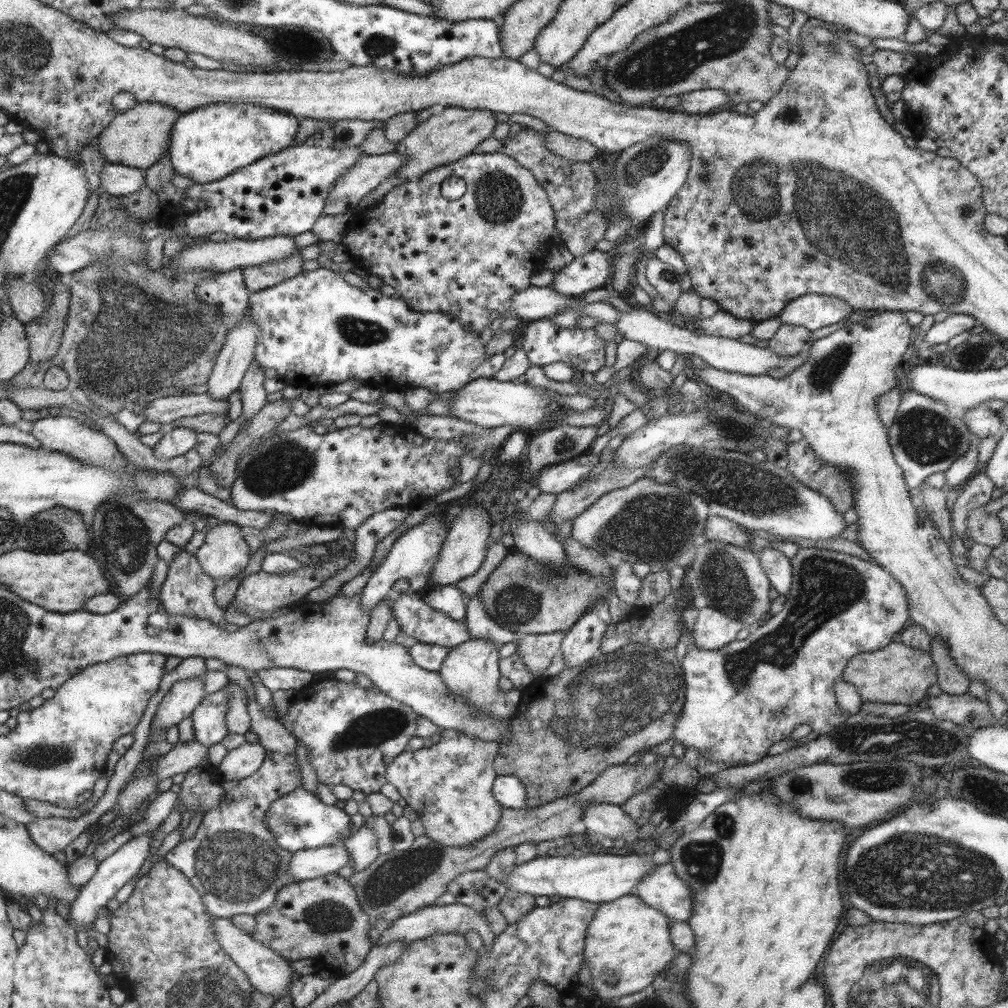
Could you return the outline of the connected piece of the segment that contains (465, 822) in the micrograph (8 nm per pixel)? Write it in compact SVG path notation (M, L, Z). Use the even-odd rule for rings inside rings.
M442 729L440 739L431 747L399 753L387 765L386 782L395 787L399 796L411 807L424 827L424 836L445 847L467 847L483 840L498 824L502 808L493 796L493 784L497 773L494 760L498 754L498 744L479 740L462 732Z

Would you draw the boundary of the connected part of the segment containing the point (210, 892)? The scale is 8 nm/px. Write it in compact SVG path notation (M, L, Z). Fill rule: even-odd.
M266 751L261 766L247 778L242 778L235 787L227 790L216 810L203 815L193 837L179 842L165 854L164 861L172 868L178 869L201 894L202 903L212 916L224 919L235 915L256 916L263 909L267 910L271 907L271 903L275 902L275 895L283 886L292 883L286 874L291 853L275 845L274 838L271 837L273 830L266 828L264 817L266 810L275 800L299 787L301 787L301 775L295 754Z

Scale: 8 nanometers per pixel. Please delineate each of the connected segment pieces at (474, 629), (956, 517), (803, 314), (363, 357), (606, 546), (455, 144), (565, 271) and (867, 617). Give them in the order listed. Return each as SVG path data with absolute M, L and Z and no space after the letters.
M479 592L467 600L464 624L467 626L467 632L471 634L471 639L487 640L499 647L507 642L516 642L518 633L497 625L487 617L484 609Z
M984 474L972 476L959 488L950 514L950 525L955 530L957 537L963 538L966 533L965 518L967 518L969 510L973 510L977 506L984 506L991 500L993 488L993 483Z
M807 294L787 303L778 319L780 325L801 326L809 332L839 322L851 312L851 306L835 296Z
M323 263L314 270L303 270L297 276L282 280L281 283L277 283L269 288L250 293L247 309L249 310L249 314L251 314L253 324L260 331L260 338L258 338L258 344L256 344L256 348L254 349L254 360L261 366L262 370L273 369L277 373L276 377L284 384L290 386L294 385L303 388L305 385L310 385L324 390L353 378L360 379L361 381L365 381L366 384L376 386L383 390L404 391L404 389L408 388L421 387L426 388L429 393L433 394L455 392L458 388L467 385L473 380L479 378L491 379L496 373L500 372L502 365L505 363L503 353L487 357L485 345L479 341L477 334L466 332L462 328L461 321L455 318L455 316L451 316L451 314L445 312L415 312L414 309L407 306L406 301L383 295L378 289L371 289L369 287L367 290L362 290L355 286L349 286L347 282L341 280L339 274L335 274L335 268L326 263Z
M639 478L630 486L607 492L595 499L571 523L570 536L593 550L613 568L622 562L670 565L671 560L689 551L702 539L709 506L701 496L672 485Z
M455 106L444 107L440 114L431 115L426 121L418 123L410 134L396 143L395 153L403 156L405 161L390 177L411 181L431 169L454 163L473 152L477 144L487 139L496 123L491 111L477 110L477 108L466 110Z
M599 249L574 257L571 263L559 269L549 287L557 294L573 297L606 287L613 271L613 260L607 250Z
M815 547L798 548L796 554L790 560L793 572L793 580L789 587L789 592L785 596L783 605L775 608L775 613L770 616L766 622L750 630L743 640L733 639L729 644L721 646L715 650L703 650L695 648L691 642L691 630L687 630L685 623L681 625L681 640L686 643L686 651L681 660L681 670L683 670L683 678L685 678L685 701L683 701L683 710L679 712L677 723L673 723L673 740L681 746L695 748L698 754L707 754L709 756L709 764L719 764L719 762L733 762L733 764L746 765L751 762L757 762L767 754L769 744L783 740L785 736L789 736L789 732L797 726L797 724L808 724L817 733L817 736L825 733L830 734L831 730L836 730L839 724L845 723L849 714L841 710L836 704L835 694L833 692L833 684L835 681L841 681L843 678L843 669L850 662L851 658L859 653L867 653L874 650L881 650L891 642L891 634L901 632L905 620L910 618L907 608L907 594L903 590L903 586L899 584L883 567L873 562L868 562L859 557L839 553L837 551L829 551L828 549L820 549Z

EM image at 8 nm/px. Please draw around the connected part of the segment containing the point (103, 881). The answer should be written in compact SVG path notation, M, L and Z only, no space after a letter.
M156 829L147 832L142 836L131 838L114 854L101 862L93 879L87 885L81 886L75 903L70 907L70 925L73 926L73 928L75 928L75 924L79 924L81 928L93 926L93 922L95 922L95 919L97 918L97 912L99 912L101 908L106 908L105 906L117 896L117 892L119 892L119 890L127 884L127 881L139 871L145 857L148 855L149 838L155 830Z

